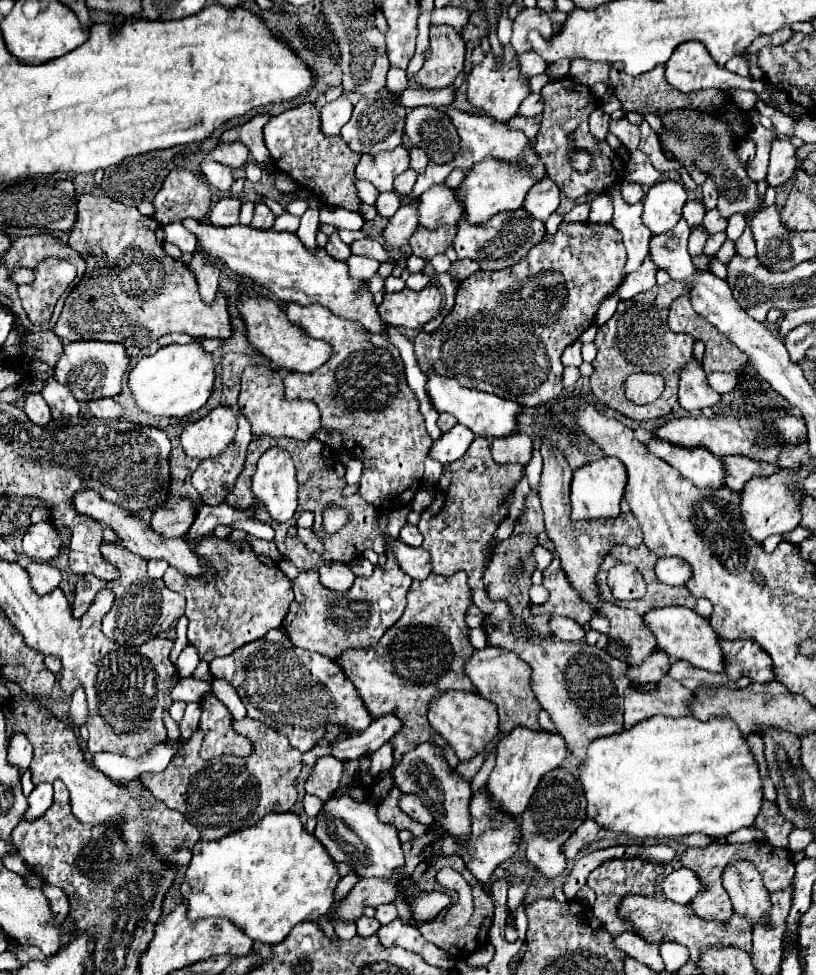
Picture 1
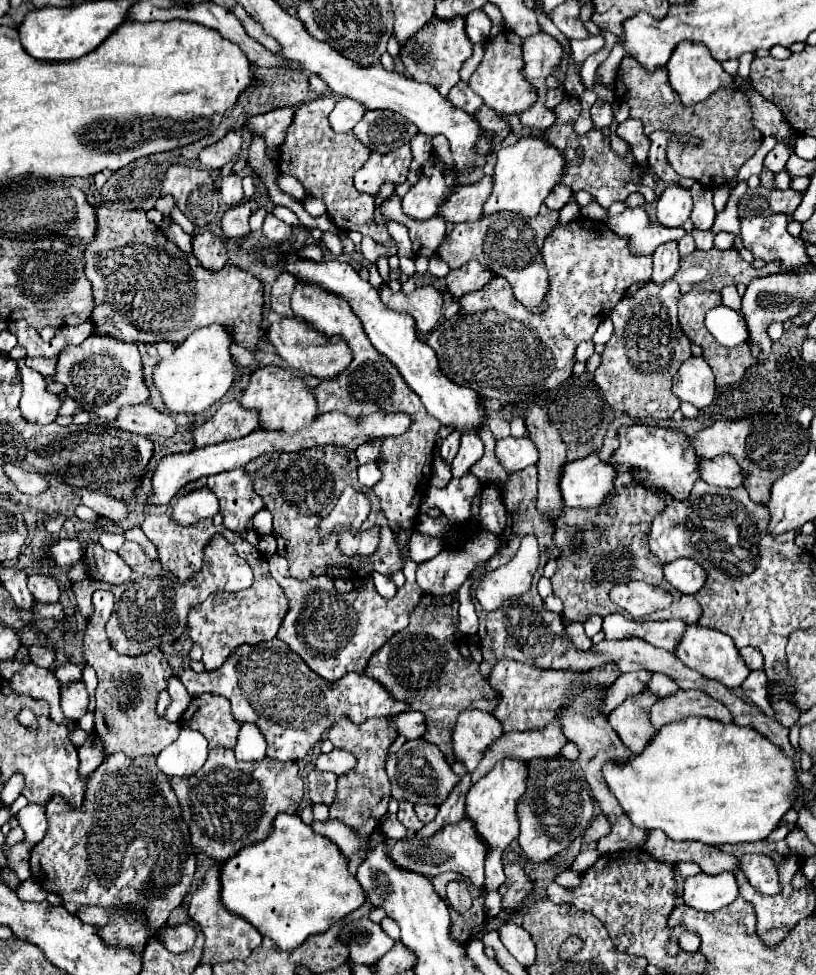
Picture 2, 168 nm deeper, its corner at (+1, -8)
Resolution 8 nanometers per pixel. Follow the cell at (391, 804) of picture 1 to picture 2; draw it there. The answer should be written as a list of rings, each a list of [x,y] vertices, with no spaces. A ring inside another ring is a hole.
[[[400,801],[400,809],[398,809],[398,821],[410,831],[410,833],[416,833],[424,827],[424,823],[416,817],[414,813],[414,805],[408,803],[408,801]]]

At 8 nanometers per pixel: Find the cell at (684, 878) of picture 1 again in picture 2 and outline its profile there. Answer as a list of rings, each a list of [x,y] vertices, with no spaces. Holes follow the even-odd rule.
[[[732,873],[686,877],[682,899],[684,905],[700,911],[718,911],[738,897],[736,877]]]

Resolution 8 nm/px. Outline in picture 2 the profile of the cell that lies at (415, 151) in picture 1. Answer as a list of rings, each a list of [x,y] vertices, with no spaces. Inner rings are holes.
[[[418,133],[418,135],[412,137],[410,147],[412,147],[414,161],[420,163],[420,165],[424,165],[428,161],[428,157],[432,155],[432,137],[424,135],[424,133]]]

